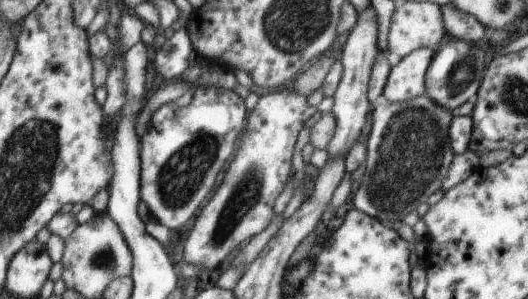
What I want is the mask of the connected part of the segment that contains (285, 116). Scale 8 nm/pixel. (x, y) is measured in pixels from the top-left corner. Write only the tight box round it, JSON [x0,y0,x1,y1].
[182,90,318,270]

